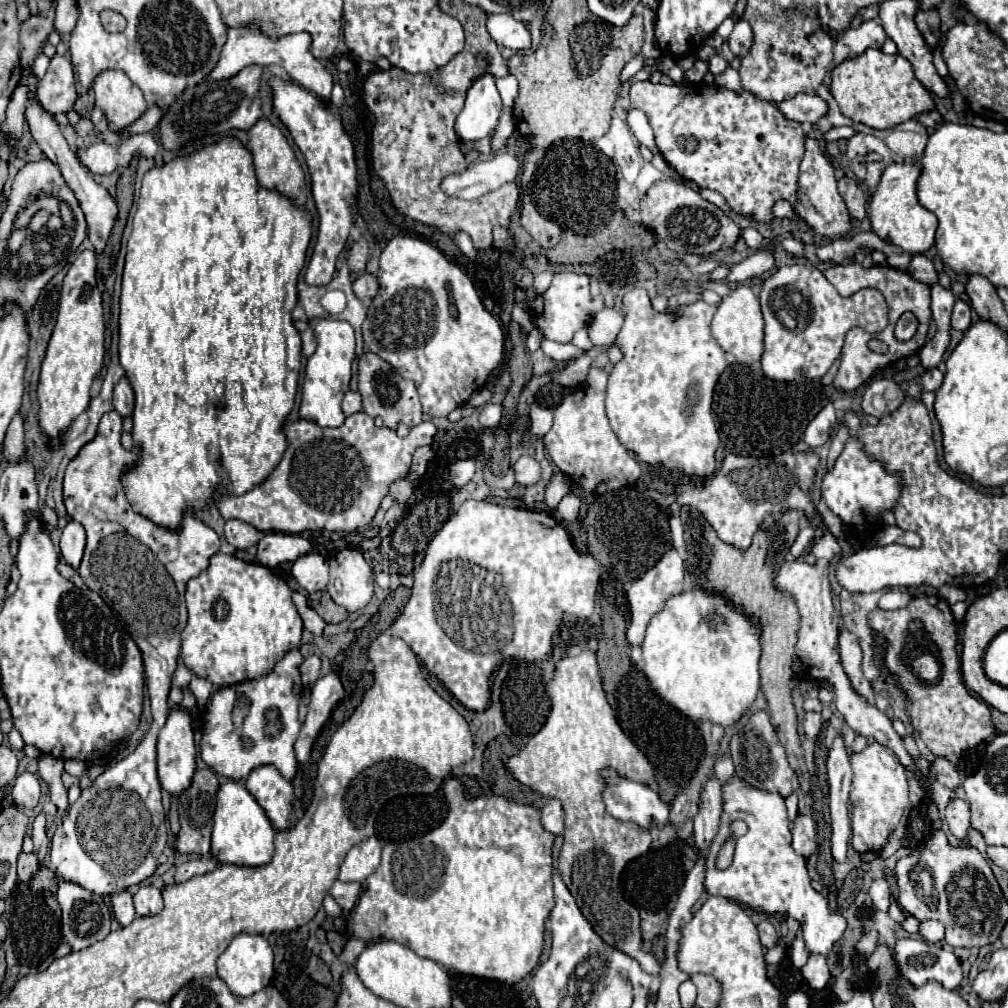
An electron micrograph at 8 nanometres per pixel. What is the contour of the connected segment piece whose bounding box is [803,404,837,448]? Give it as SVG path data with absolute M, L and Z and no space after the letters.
M827 404L827 406L809 422L809 426L805 428L803 442L805 442L807 446L811 446L811 448L823 446L823 444L829 440L829 430L833 428L835 422L837 422L835 408L833 408L833 404Z

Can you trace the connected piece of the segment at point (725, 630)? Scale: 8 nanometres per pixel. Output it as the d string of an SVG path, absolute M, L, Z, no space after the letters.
M691 590L681 596L669 598L669 604L649 622L645 640L643 640L643 660L645 674L655 692L675 706L681 714L691 720L707 720L719 726L731 726L741 720L741 716L749 710L759 692L759 628L751 624L749 616L735 610L723 596Z

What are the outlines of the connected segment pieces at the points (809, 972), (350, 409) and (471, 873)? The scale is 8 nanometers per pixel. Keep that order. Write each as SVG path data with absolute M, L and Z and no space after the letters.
M809 956L807 964L801 968L801 974L815 990L823 990L831 980L831 970L823 956Z
M349 390L345 396L343 396L343 404L341 404L343 412L349 416L349 414L355 414L361 410L361 394L357 391Z
M457 778L445 780L443 792L435 794L445 808L449 804L449 814L443 824L421 836L421 822L411 822L415 824L411 832L419 836L383 846L381 866L365 880L367 888L361 892L353 910L351 938L339 960L347 966L355 966L357 956L371 940L385 938L413 948L419 956L437 960L437 964L451 972L515 984L537 966L543 952L545 920L555 906L555 834L543 828L539 808L509 802L494 794L480 794L471 800L463 794L463 784Z

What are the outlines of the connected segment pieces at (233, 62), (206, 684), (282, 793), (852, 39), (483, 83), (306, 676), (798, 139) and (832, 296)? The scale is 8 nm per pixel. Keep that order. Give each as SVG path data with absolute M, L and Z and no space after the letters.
M247 24L247 26L239 26L239 28L227 28L227 42L223 46L221 60L215 66L215 70L207 76L207 80L221 80L221 78L235 76L241 68L245 68L249 64L261 64L261 66L279 64L293 80L297 80L301 86L309 88L323 102L329 102L331 88L333 88L333 76L327 70L327 66L311 54L309 32L285 34L285 36L279 36L279 38L273 40L273 38L265 36L259 30L259 26L255 26L255 24Z
M195 676L195 678L191 680L191 684L189 684L189 690L193 692L197 704L203 708L203 706L207 704L211 692L213 692L213 684L211 684L209 680L203 680L203 678L197 678L197 676Z
M273 766L255 768L249 774L245 786L259 802L259 806L265 810L275 830L287 830L295 826L297 818L293 814L295 800L293 786L277 772L277 768Z
M869 20L869 22L863 22L859 28L845 30L837 38L837 42L849 46L851 56L859 56L867 48L881 48L885 40L887 40L887 34L877 20Z
M483 74L475 78L467 90L465 108L457 116L457 136L461 140L481 140L489 136L499 122L503 102L495 86L493 74Z
M307 656L305 662L301 664L301 676L303 676L303 684L307 688L311 688L317 682L319 670L321 670L321 658L319 656Z
M643 80L631 86L629 98L635 108L645 112L663 158L681 176L695 180L701 188L721 192L733 212L741 216L753 214L757 222L769 222L773 220L771 206L775 200L789 200L791 204L795 202L799 164L805 154L805 134L801 130L801 124L785 118L777 106L765 104L765 100L757 100L745 90L741 94L735 94L723 86L707 82L653 84L651 80Z
M793 264L779 268L773 276L765 278L761 294L761 312L765 318L765 352L761 358L763 374L777 382L799 382L799 380L819 380L841 352L845 332L849 328L863 328L867 332L881 332L887 326L887 304L881 292L865 288L849 298L841 298L839 292L827 282L821 270L811 264Z

